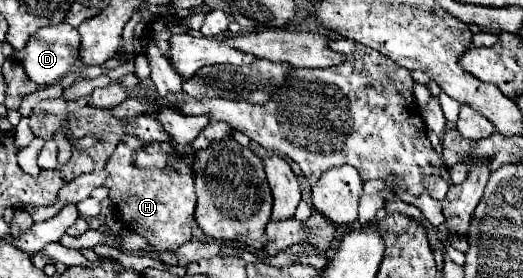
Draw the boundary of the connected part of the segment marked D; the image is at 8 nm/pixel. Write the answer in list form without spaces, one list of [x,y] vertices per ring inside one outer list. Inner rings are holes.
[[[62,22],[56,26],[46,26],[34,32],[30,40],[26,42],[26,48],[22,52],[16,52],[16,60],[22,64],[24,72],[34,80],[38,86],[50,86],[64,78],[64,74],[70,72],[72,64],[78,60],[78,48],[80,48],[80,34],[76,28],[70,28],[70,24]]]

